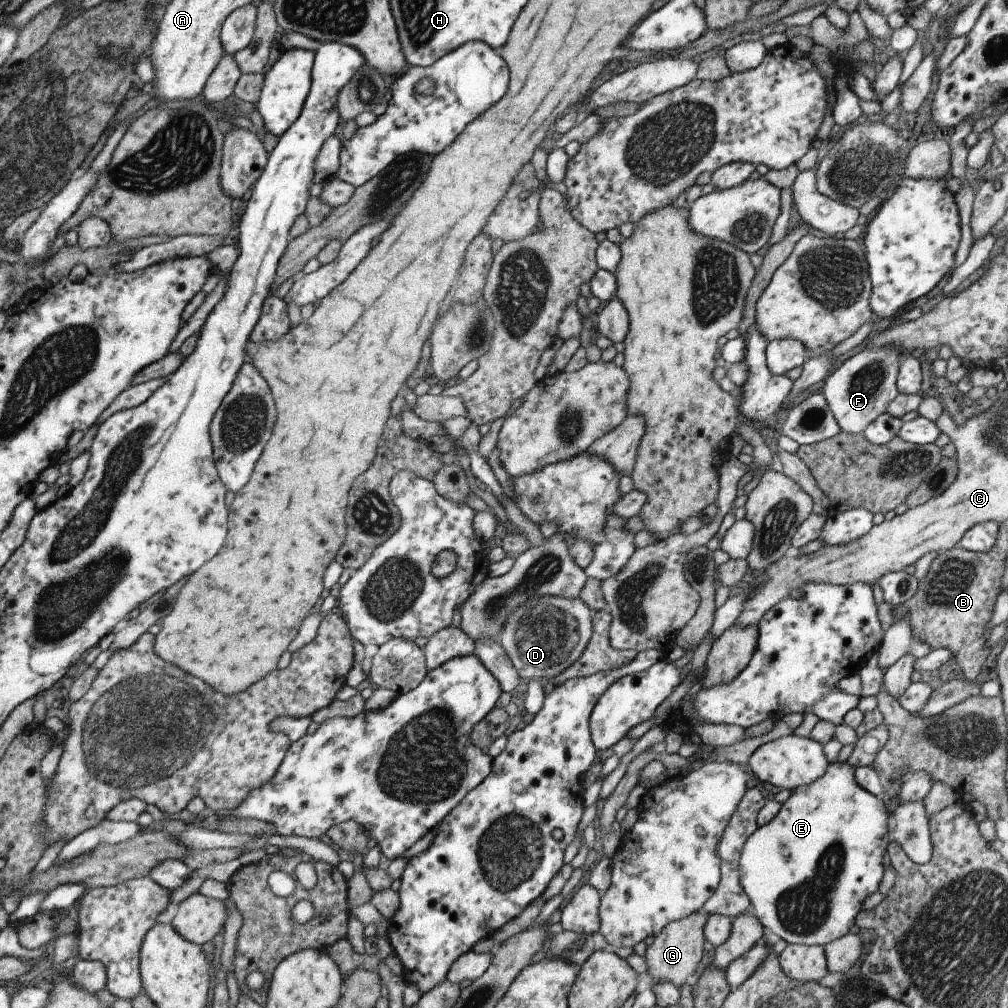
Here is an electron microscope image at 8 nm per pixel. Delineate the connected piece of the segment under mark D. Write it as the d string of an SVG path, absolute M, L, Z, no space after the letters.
M578 598L527 599L514 609L500 632L498 642L522 681L551 679L563 672L585 650L592 633L592 612Z

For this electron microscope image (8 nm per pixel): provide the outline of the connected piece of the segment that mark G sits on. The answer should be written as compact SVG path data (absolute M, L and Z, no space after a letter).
M698 912L691 913L685 918L669 921L659 934L654 938L653 942L646 946L644 955L646 972L642 975L641 986L651 986L657 983L668 982L675 988L690 983L693 980L693 975L701 956L703 956L703 940L702 933L703 925L705 924L706 916Z

